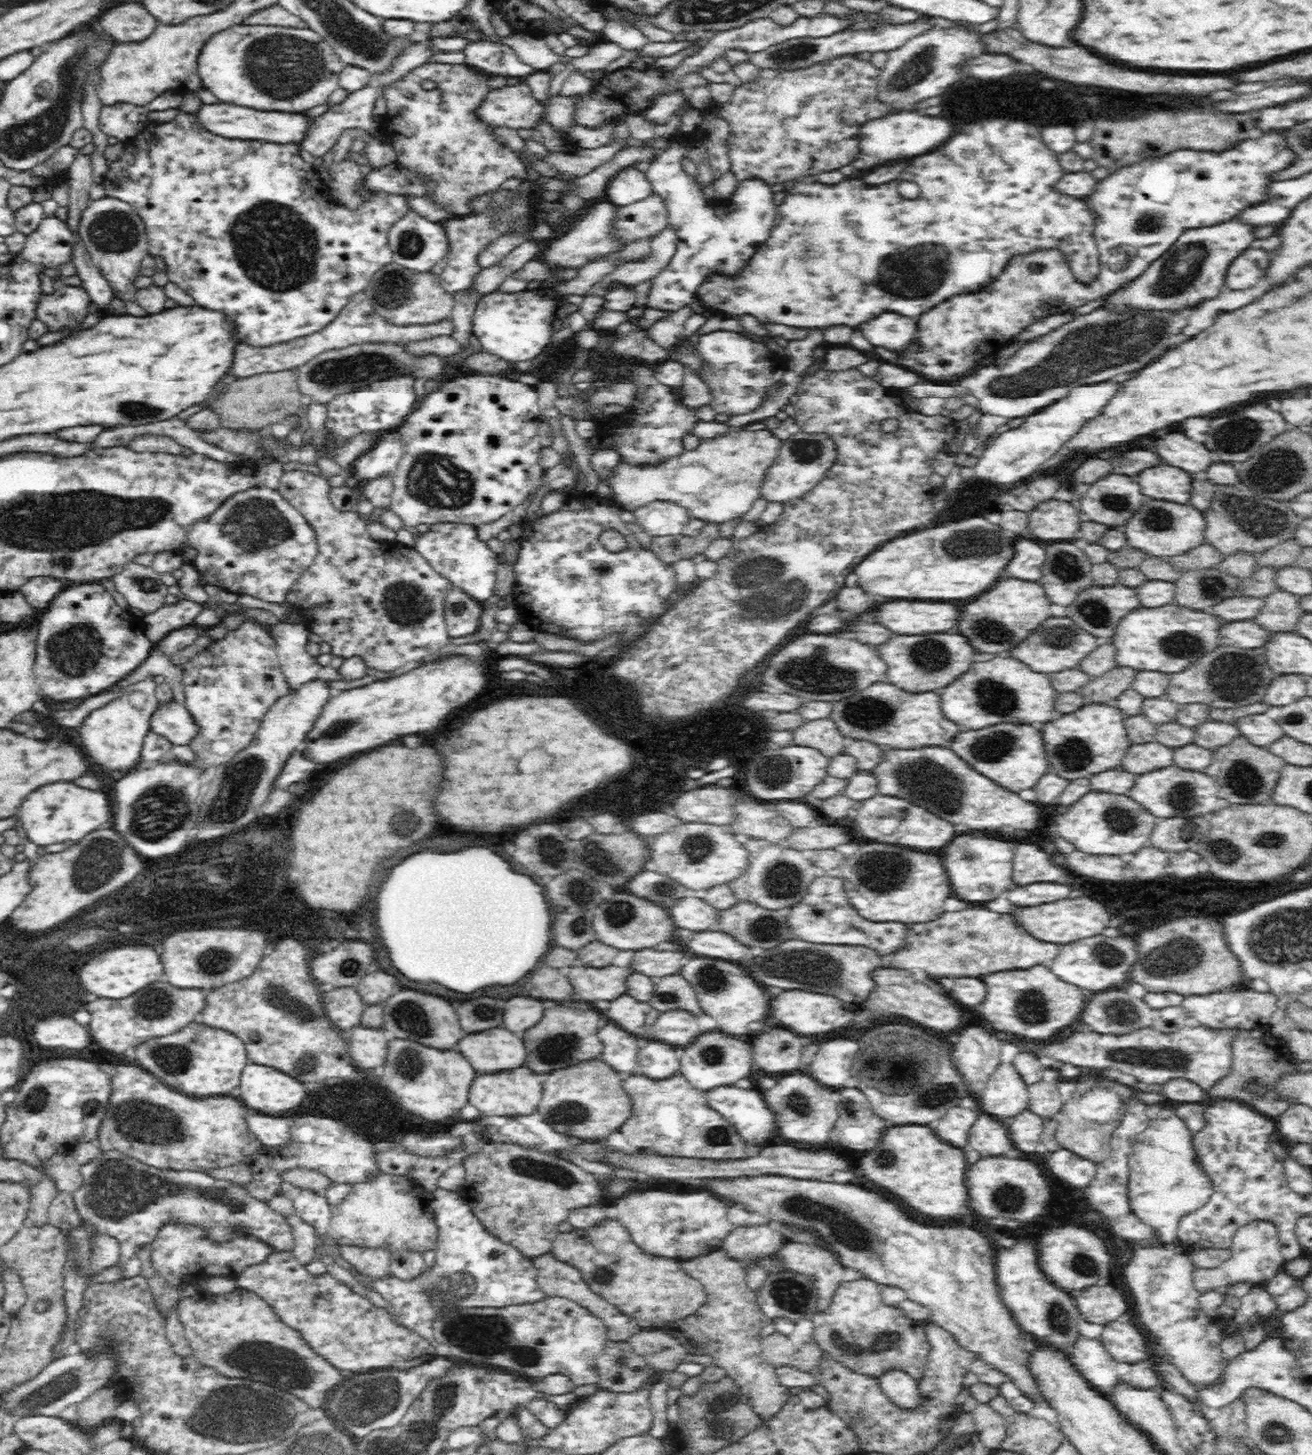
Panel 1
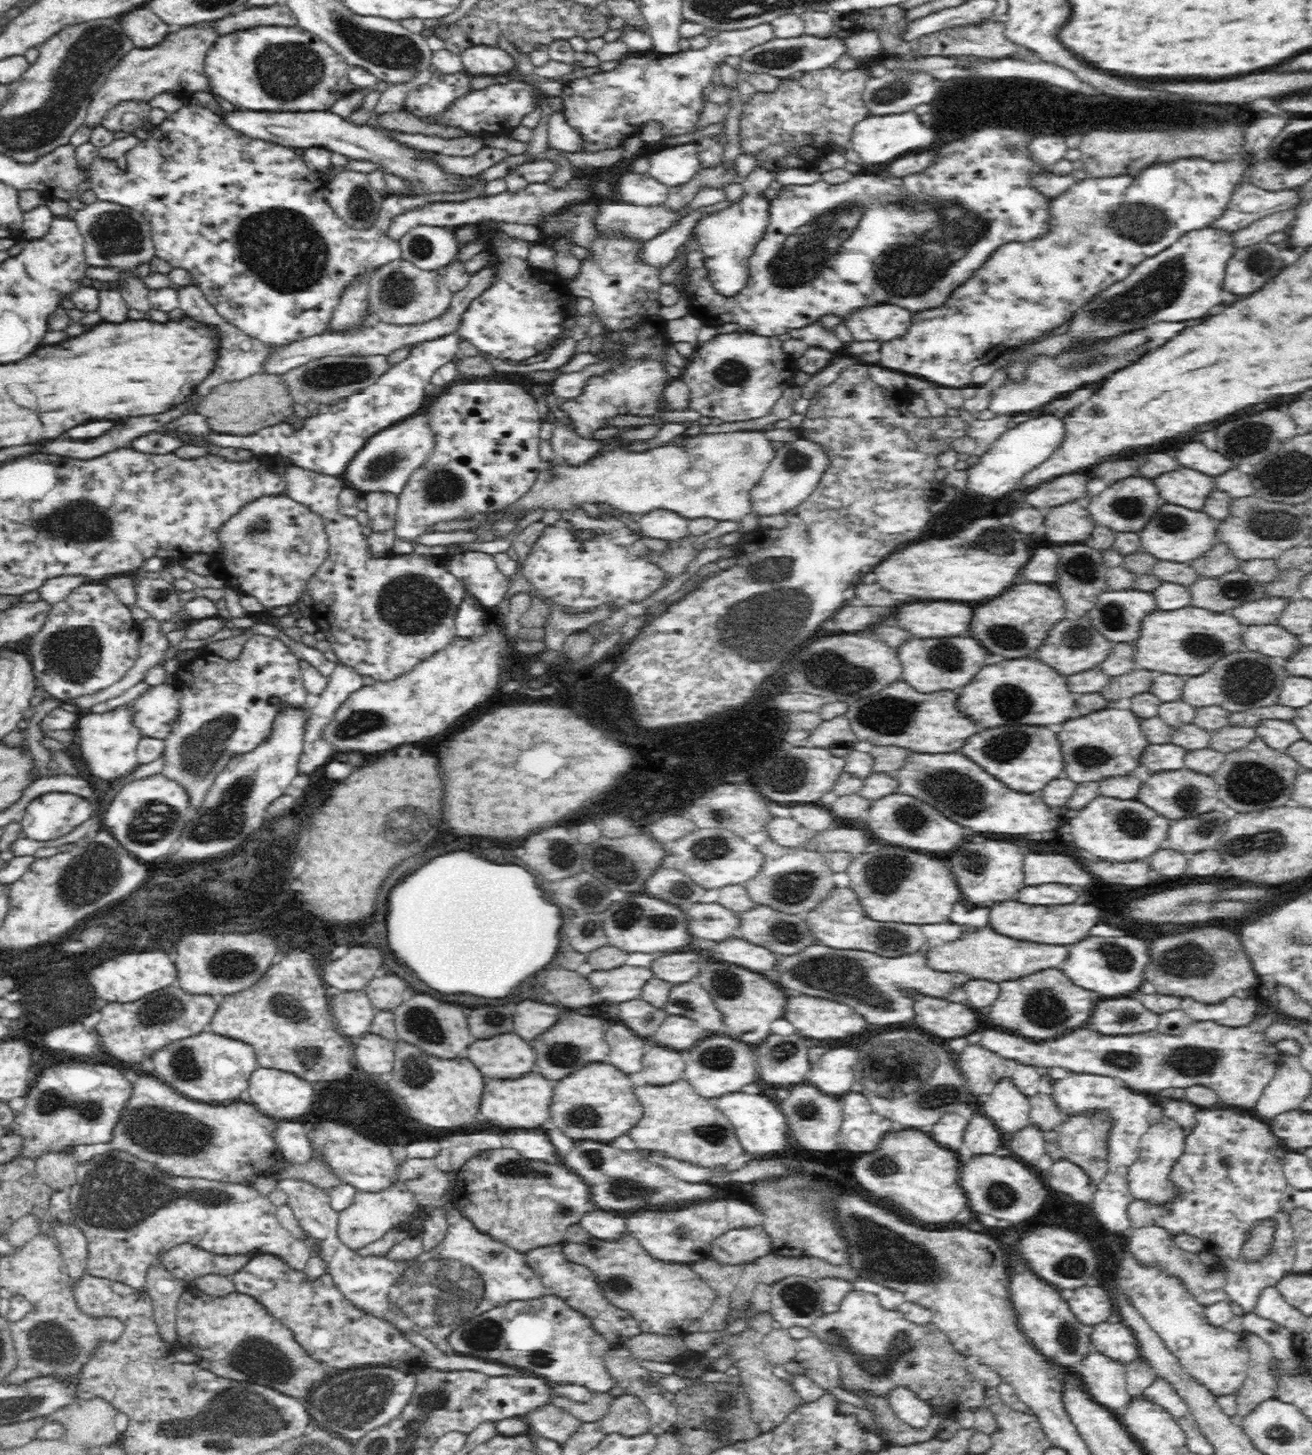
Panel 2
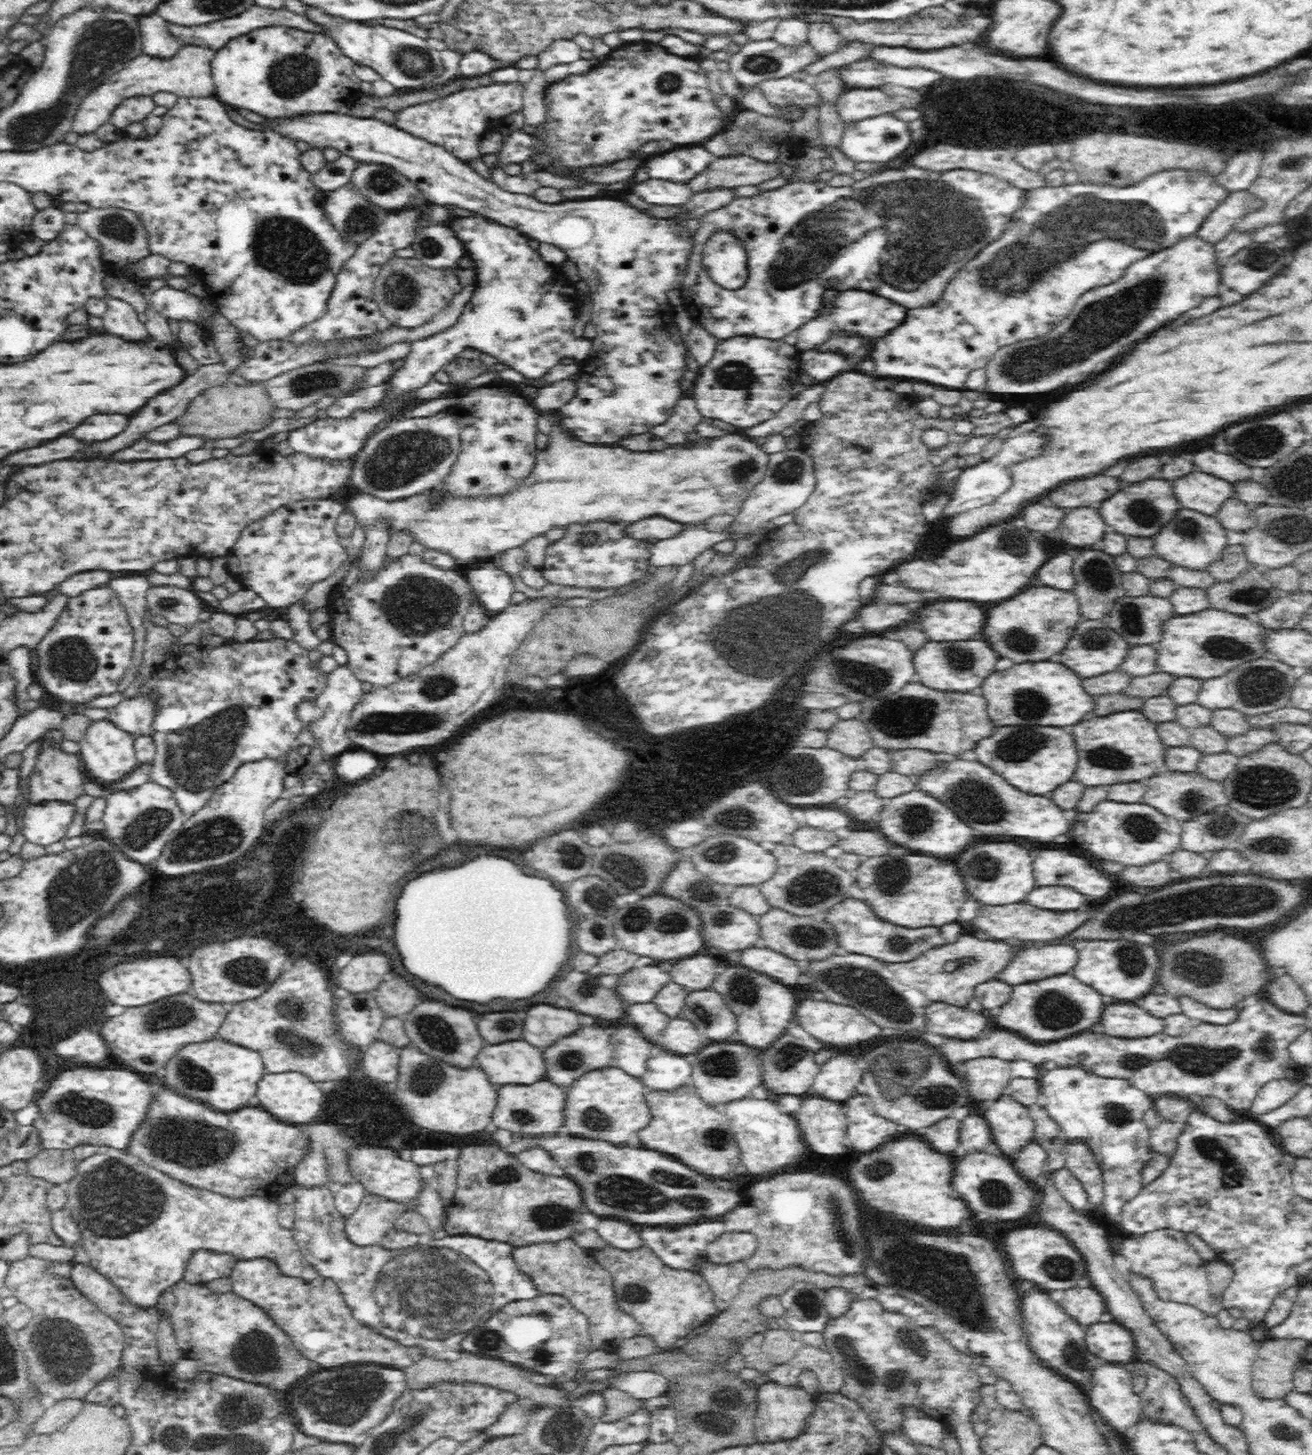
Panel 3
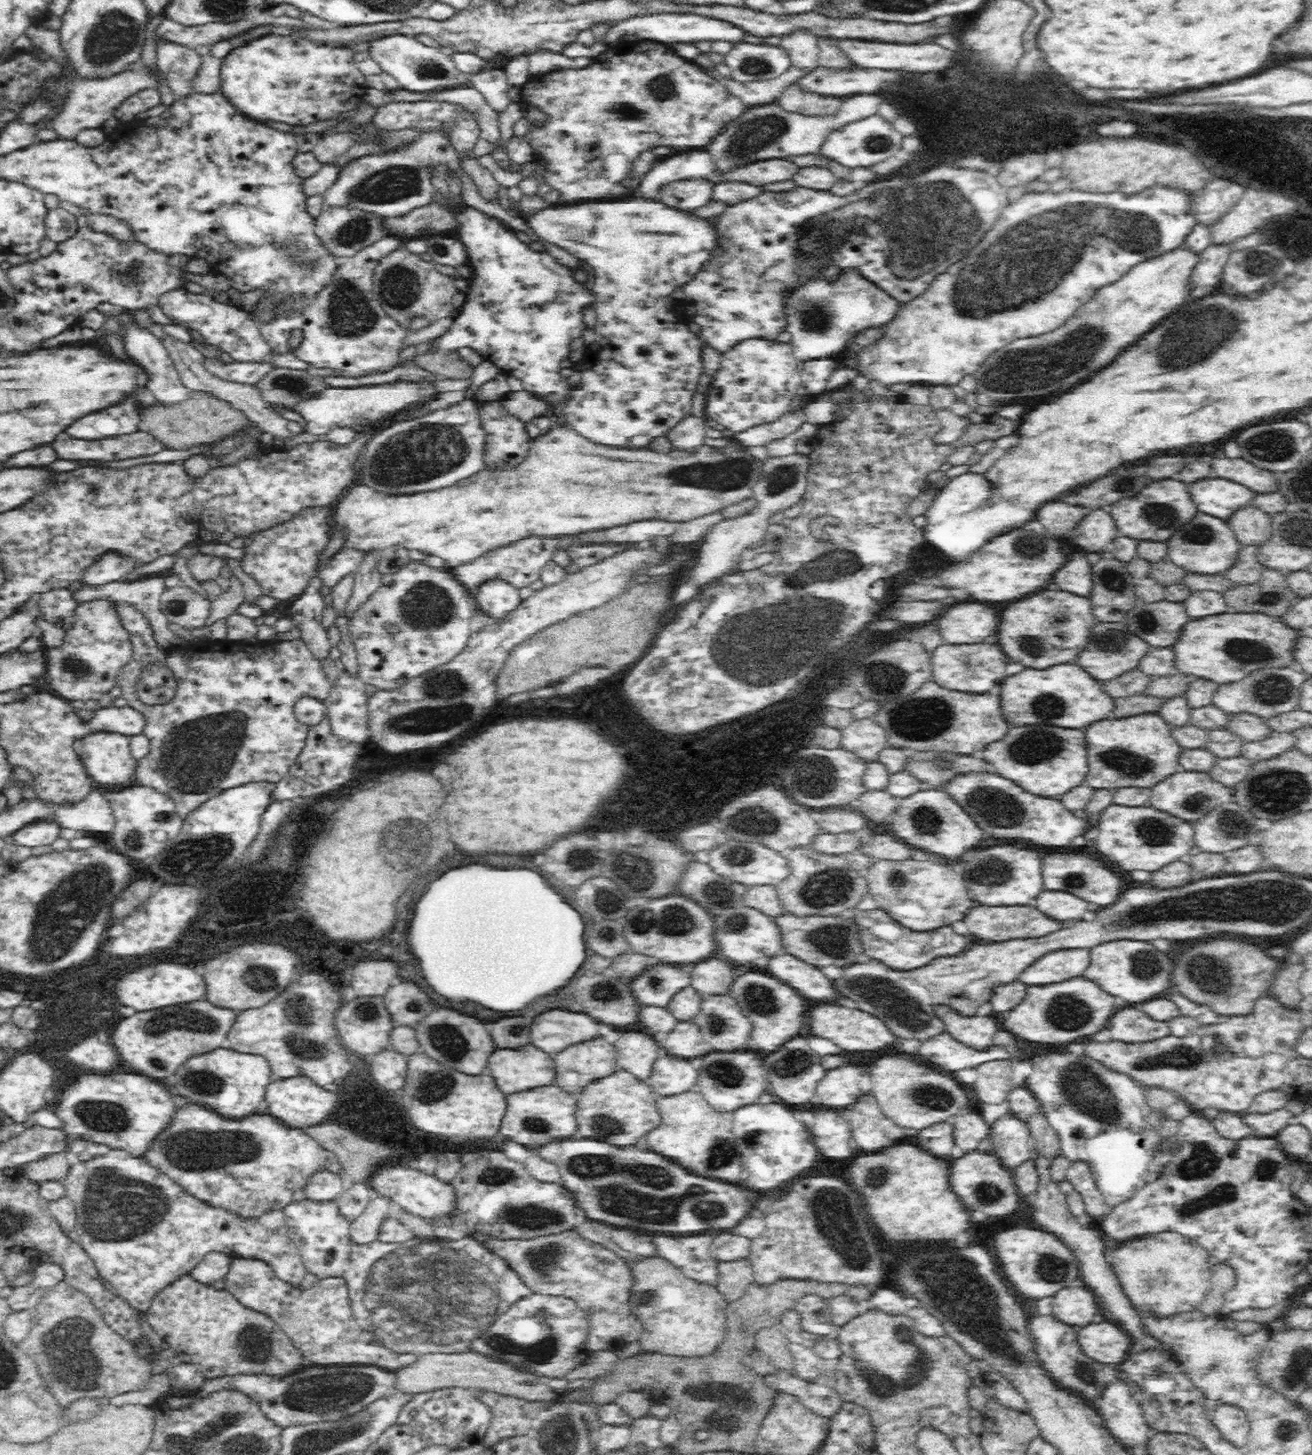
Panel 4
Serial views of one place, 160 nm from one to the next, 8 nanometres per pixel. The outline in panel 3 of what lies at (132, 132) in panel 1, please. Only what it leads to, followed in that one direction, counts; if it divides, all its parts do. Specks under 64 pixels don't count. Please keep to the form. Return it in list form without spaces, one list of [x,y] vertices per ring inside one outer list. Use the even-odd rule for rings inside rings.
[[[134,96],[124,99],[112,112],[109,123],[123,130],[132,123],[138,123],[147,118],[156,108],[153,96]]]

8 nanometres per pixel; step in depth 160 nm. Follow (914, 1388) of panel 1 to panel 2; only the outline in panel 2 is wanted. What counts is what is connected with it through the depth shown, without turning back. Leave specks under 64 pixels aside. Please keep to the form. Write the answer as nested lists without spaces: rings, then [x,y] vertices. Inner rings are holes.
[[[898,1386],[896,1390],[890,1392],[888,1401],[894,1415],[903,1425],[910,1426],[918,1431],[926,1429],[936,1416],[936,1412],[926,1401],[920,1400],[917,1394],[902,1386]]]

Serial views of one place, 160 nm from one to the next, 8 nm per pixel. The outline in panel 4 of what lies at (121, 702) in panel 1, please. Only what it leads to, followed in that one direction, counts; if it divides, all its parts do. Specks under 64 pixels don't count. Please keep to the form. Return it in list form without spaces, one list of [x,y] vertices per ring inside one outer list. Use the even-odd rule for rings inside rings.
[[[100,732],[90,734],[81,740],[84,746],[83,752],[79,754],[79,759],[95,786],[96,784],[100,784],[100,786],[124,786],[130,780],[134,780],[138,760],[133,757],[129,749],[130,737],[114,732]]]

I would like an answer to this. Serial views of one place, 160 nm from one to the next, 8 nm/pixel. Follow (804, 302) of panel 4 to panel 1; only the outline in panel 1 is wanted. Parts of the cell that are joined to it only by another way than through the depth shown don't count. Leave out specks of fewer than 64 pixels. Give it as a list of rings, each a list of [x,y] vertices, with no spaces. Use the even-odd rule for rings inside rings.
[[[882,312],[876,318],[858,324],[856,330],[874,346],[886,346],[890,350],[904,350],[914,340],[916,322],[902,314]]]

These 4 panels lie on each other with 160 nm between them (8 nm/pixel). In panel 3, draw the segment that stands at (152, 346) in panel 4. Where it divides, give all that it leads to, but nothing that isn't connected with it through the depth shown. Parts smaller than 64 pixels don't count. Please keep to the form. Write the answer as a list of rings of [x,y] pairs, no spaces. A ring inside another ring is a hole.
[[[117,298],[106,299],[108,310],[102,316],[110,334],[120,336],[126,342],[150,342],[152,336],[146,330],[144,323],[138,320],[138,313],[125,301]]]

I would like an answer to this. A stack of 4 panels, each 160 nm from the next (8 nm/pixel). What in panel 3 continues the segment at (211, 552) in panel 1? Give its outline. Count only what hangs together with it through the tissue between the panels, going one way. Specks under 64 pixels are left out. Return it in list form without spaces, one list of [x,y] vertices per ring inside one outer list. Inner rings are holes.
[[[320,499],[320,500],[302,500],[300,502],[290,502],[290,505],[284,506],[281,510],[274,512],[274,514],[268,514],[266,519],[253,523],[248,526],[241,537],[235,542],[233,549],[229,553],[231,560],[228,562],[230,570],[237,571],[241,574],[243,588],[248,588],[256,592],[261,598],[264,598],[268,607],[282,608],[289,607],[291,604],[304,599],[304,594],[309,588],[312,588],[317,582],[322,582],[326,578],[330,578],[334,572],[338,572],[342,568],[342,564],[348,560],[348,552],[346,552],[345,542],[335,532],[335,525],[341,518],[340,514],[344,512],[345,505],[337,502],[336,499]]]

